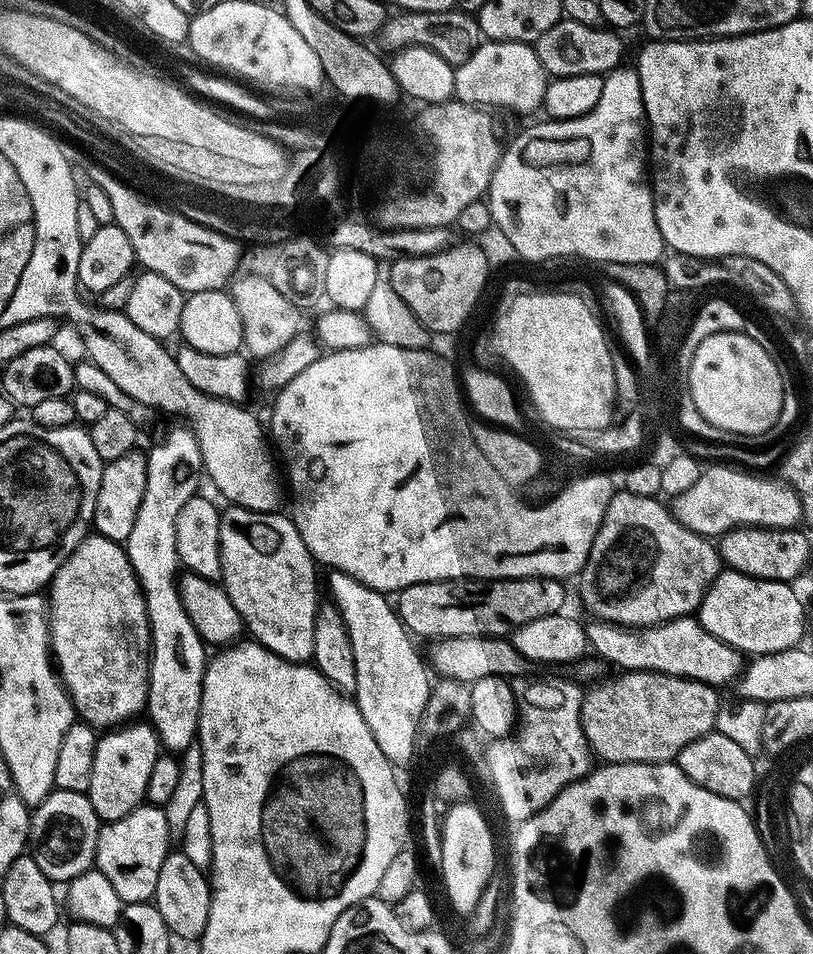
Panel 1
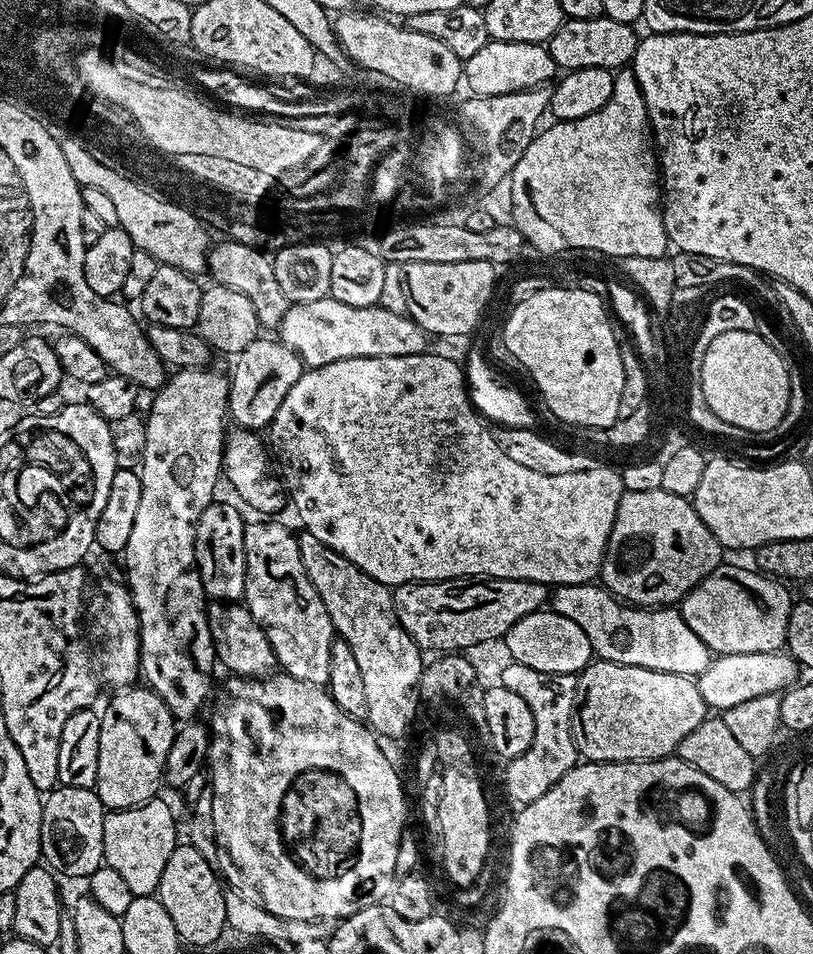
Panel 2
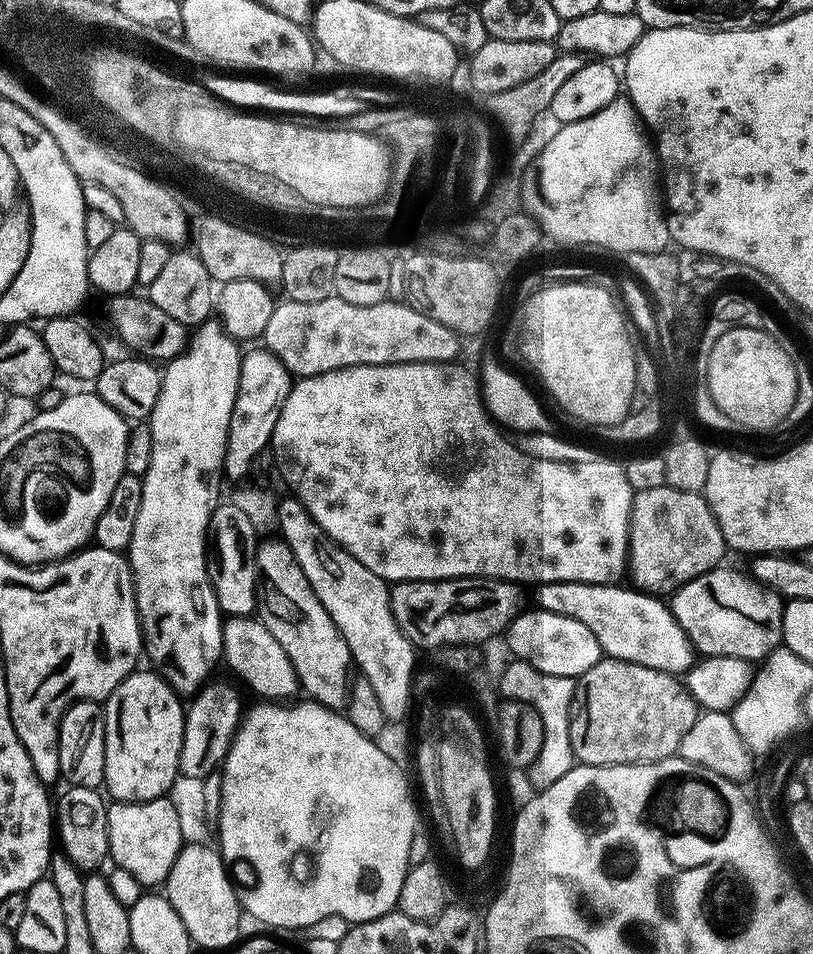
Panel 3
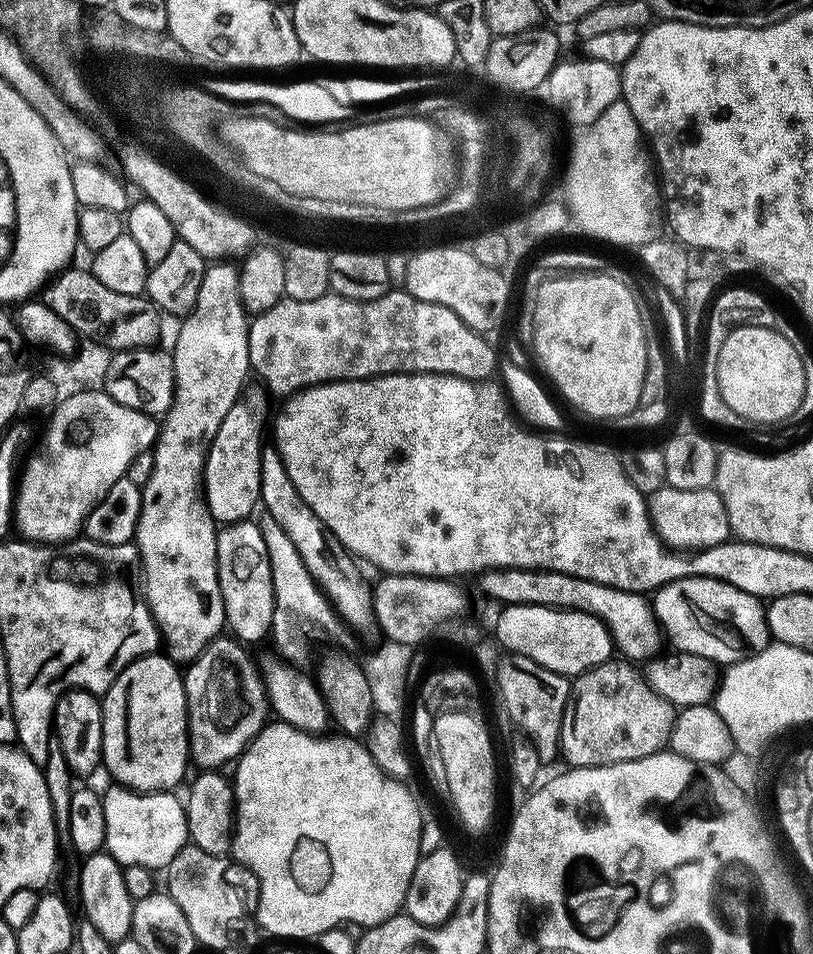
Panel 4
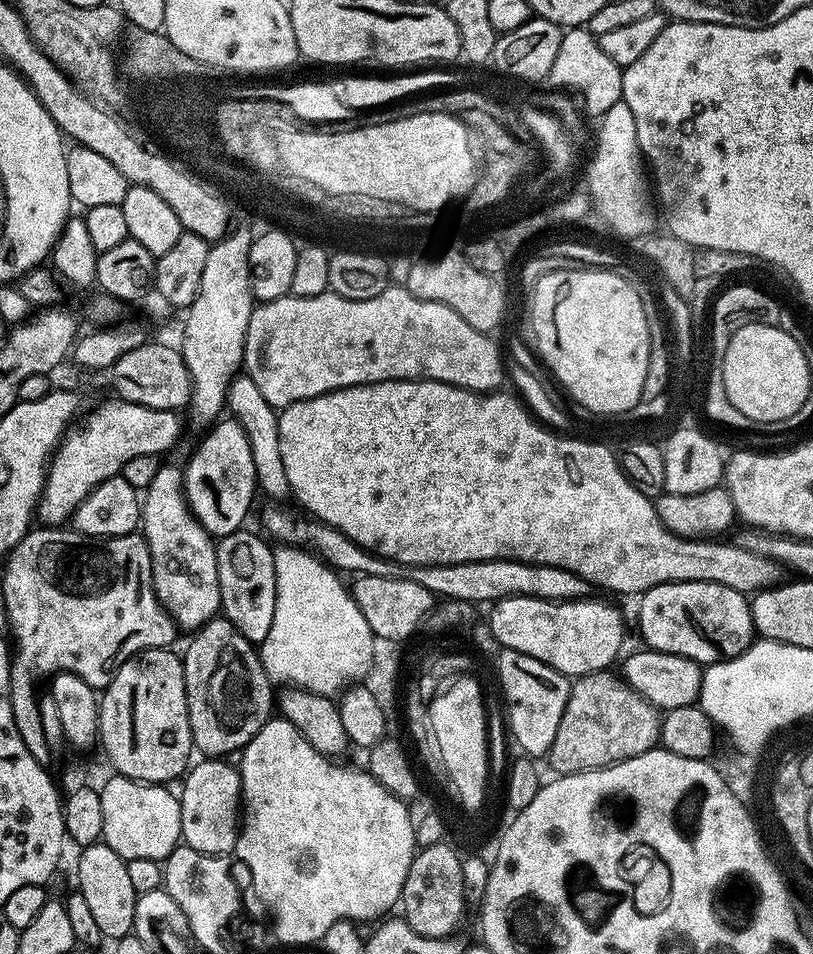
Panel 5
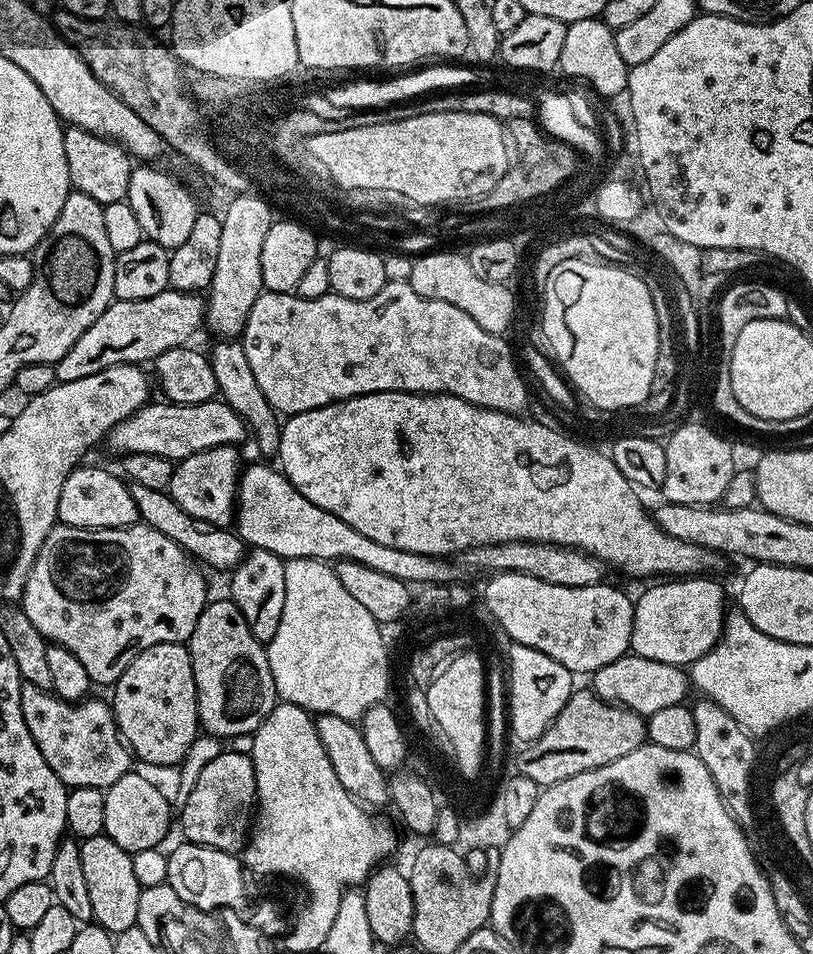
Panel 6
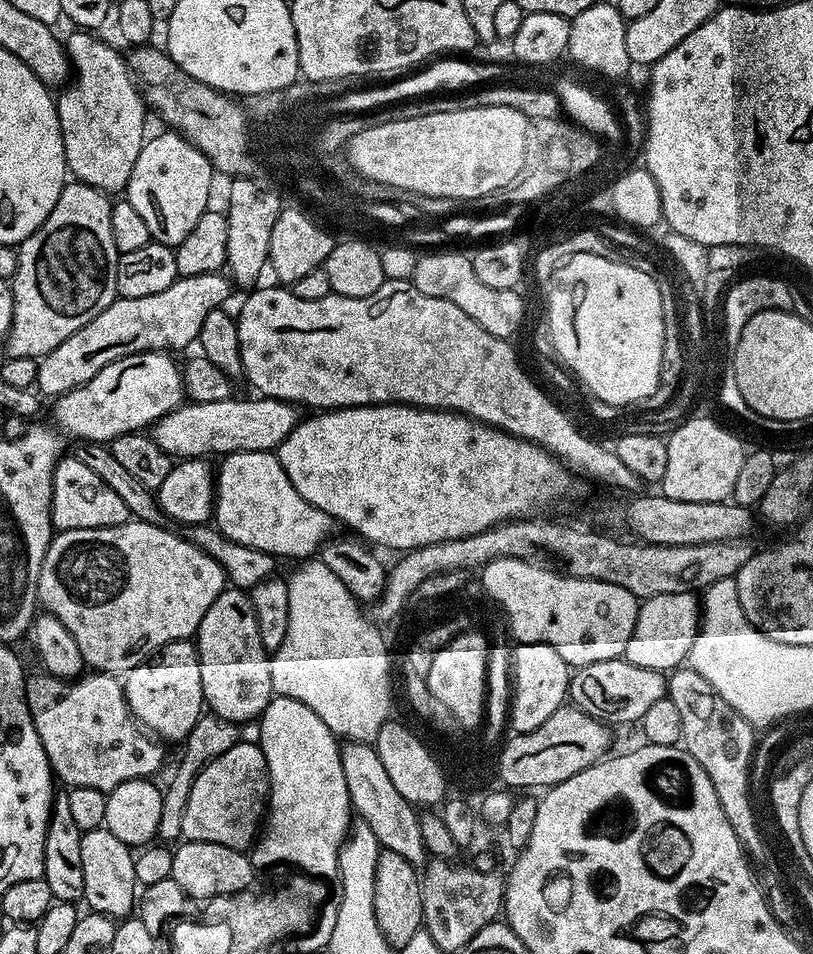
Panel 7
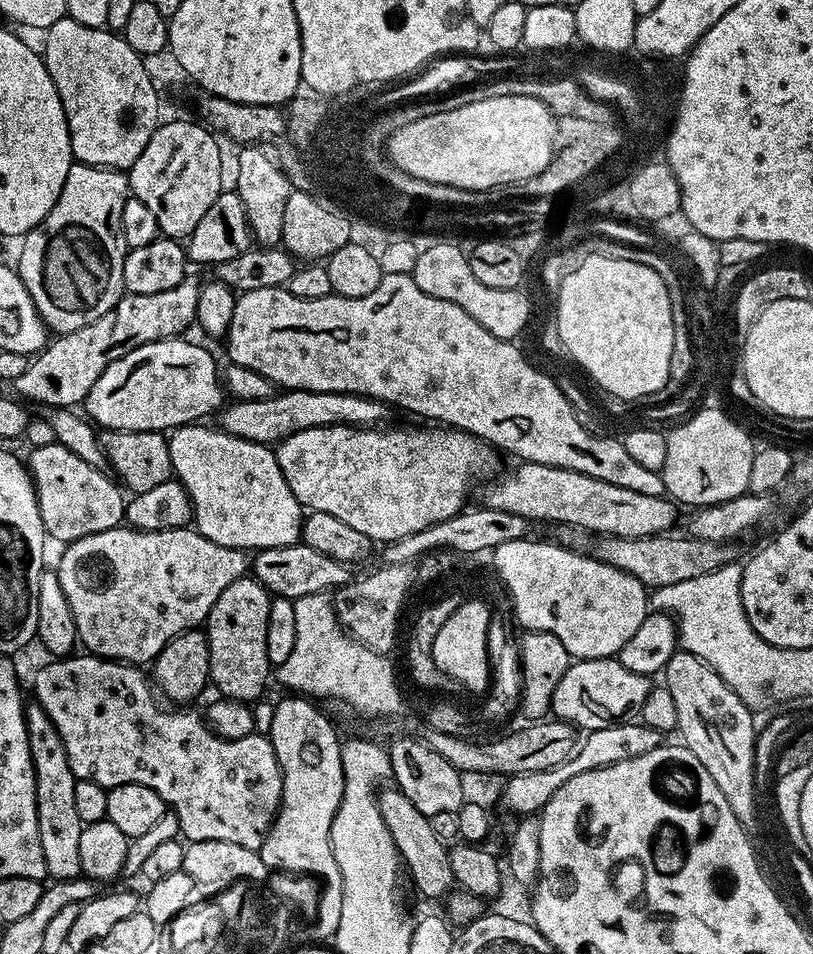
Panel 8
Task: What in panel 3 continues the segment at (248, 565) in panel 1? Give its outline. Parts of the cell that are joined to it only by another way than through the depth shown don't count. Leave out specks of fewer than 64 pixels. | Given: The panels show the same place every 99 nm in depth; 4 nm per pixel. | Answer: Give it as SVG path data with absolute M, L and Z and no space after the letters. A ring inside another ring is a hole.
M268 538L256 546L256 565L260 567L263 583L268 583L268 592L276 600L285 600L296 611L300 620L264 620L266 630L278 638L278 646L286 650L286 658L296 668L296 676L300 679L303 695L311 698L324 708L344 710L350 704L350 680L348 671L353 671L350 646L346 646L346 638L334 626L330 614L318 602L314 590L310 590L310 582L306 582L306 574L302 574L302 566L294 558L290 546L283 539Z

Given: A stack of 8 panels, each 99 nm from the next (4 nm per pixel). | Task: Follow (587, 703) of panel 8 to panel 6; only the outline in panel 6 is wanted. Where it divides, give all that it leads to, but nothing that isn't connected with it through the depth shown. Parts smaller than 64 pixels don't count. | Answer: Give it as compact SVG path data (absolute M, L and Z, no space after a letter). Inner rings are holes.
M626 654L596 672L591 673L591 691L595 692L601 700L615 702L621 708L630 708L639 716L645 718L652 716L665 706L685 703L688 688L690 692L690 676L681 665L654 662L650 658L642 658Z

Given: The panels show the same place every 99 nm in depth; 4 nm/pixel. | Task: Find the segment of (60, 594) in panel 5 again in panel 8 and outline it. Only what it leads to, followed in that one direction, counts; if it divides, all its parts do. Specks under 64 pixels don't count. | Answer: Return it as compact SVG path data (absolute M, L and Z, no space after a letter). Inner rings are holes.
M121 526L102 530L98 534L90 534L86 538L78 538L74 543L67 545L63 551L64 553L60 556L60 565L55 565L54 571L58 582L62 582L62 590L66 593L66 602L70 602L70 614L74 614L74 626L79 643L83 647L85 644L88 647L85 649L91 655L100 656L103 660L118 660L137 666L144 666L155 660L156 655L178 634L182 634L190 628L200 628L207 621L214 602L218 602L218 594L222 594L222 590L226 590L226 586L230 586L230 582L245 575L250 564L249 557L241 549L218 546L192 526L174 530L150 530L149 532L131 526Z

